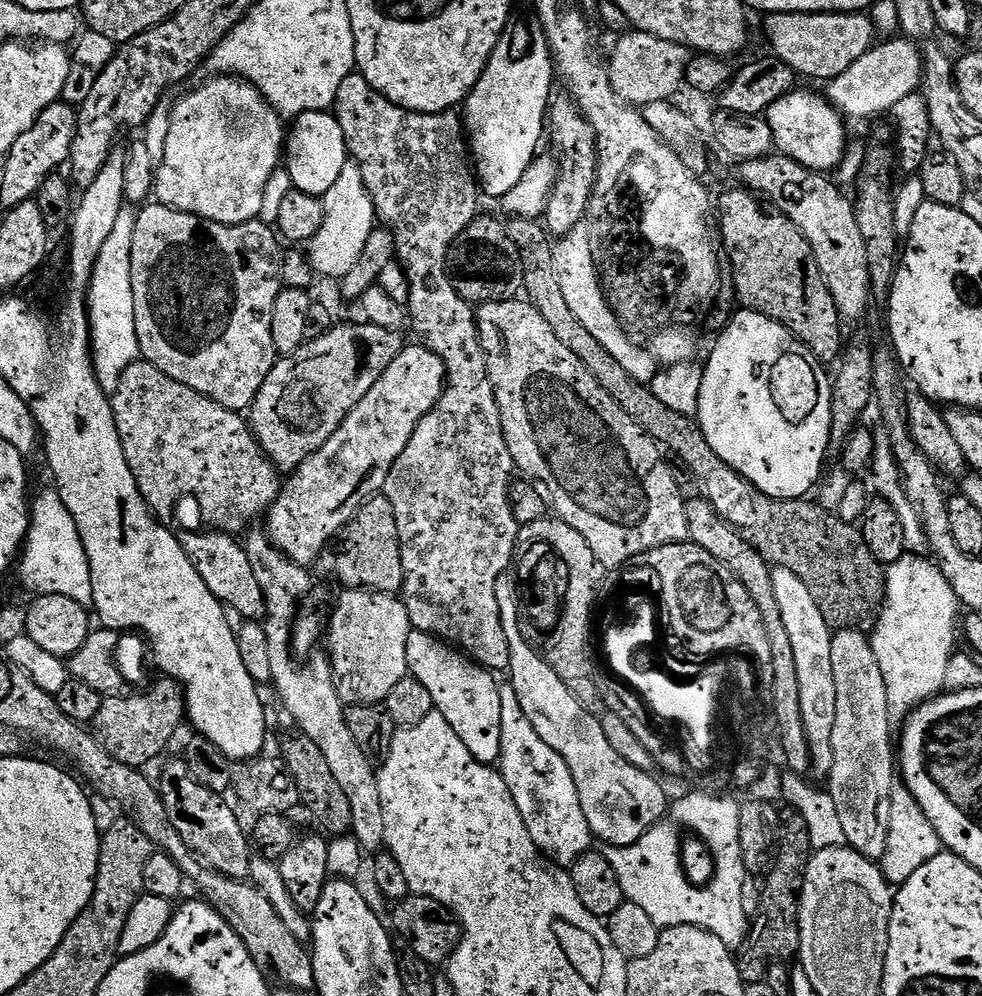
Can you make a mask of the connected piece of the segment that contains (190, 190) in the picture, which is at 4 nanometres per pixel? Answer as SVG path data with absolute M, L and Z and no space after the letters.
M213 75L212 80L205 82L201 88L193 90L189 96L184 96L170 112L170 134L162 142L162 148L158 156L159 164L156 169L156 187L154 196L157 201L174 210L182 210L186 214L194 214L203 220L210 220L215 224L245 224L259 217L262 210L262 198L266 195L266 182L270 182L270 174L274 174L282 164L282 153L286 148L286 124L279 112L264 99L264 95L255 88L249 80L242 80L239 76Z

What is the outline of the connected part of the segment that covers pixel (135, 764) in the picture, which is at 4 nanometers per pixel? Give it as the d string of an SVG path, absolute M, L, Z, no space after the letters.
M160 678L149 692L137 696L105 696L98 718L94 718L90 731L97 742L118 762L131 768L147 769L151 760L156 760L168 748L168 743L176 736L176 731L186 720L184 688L179 680Z

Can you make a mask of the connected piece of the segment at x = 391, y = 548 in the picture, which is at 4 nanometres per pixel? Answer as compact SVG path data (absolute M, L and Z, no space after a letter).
M377 494L361 504L356 517L344 527L339 537L340 556L332 560L332 568L340 572L345 589L363 588L389 594L404 591L404 567L398 538L398 522L394 522L394 506L382 494Z

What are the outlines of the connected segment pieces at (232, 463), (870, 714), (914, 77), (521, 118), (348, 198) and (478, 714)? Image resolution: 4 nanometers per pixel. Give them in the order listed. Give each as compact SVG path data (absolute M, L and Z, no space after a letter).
M141 358L135 364L126 366L126 374L122 374L122 382L118 382L118 390L111 393L112 409L114 410L114 422L118 426L118 434L122 442L122 454L126 454L126 466L130 466L130 474L134 474L134 482L146 502L148 511L161 522L168 522L168 519L176 512L176 503L183 496L193 496L200 503L200 512L209 529L229 534L244 534L253 527L256 519L263 517L268 509L276 502L276 496L282 487L282 476L278 469L269 462L268 456L260 448L256 436L252 432L252 425L239 412L232 412L226 406L214 402L210 397L198 394L198 390L190 390L190 386L182 386L182 382L174 382L162 370L158 370L153 364Z
M839 629L830 646L830 663L834 666L834 686L838 686L838 718L834 718L834 766L826 777L826 790L832 796L842 818L842 830L847 847L867 860L879 862L886 854L886 838L890 838L890 794L898 783L898 756L894 751L894 721L888 714L886 682L878 670L871 639L863 632Z
M893 38L877 43L846 74L838 74L827 85L826 96L833 107L850 118L864 120L867 116L891 113L892 108L902 102L911 92L921 87L924 74L924 57L921 49L907 38Z
M529 18L511 25L500 37L498 46L490 54L484 73L478 78L474 90L466 101L468 120L466 116L466 136L470 141L470 152L474 157L474 171L478 177L479 187L483 195L503 198L522 182L522 174L532 165L541 151L540 139L546 136L546 117L553 99L552 72L554 76L554 61L552 52L548 49L548 39L540 21Z
M349 162L346 166L342 166L338 182L330 186L330 190L322 199L324 202L322 230L318 230L318 234L314 234L314 238L308 241L306 255L317 277L343 278L346 274L350 274L350 269L358 263L358 257L362 255L366 241L378 226L376 207L372 195L366 190L366 182L362 182L362 170L359 164Z
M415 630L409 634L406 642L406 662L410 675L418 682L422 682L426 690L430 690L434 698L435 711L440 712L442 718L450 722L454 734L462 738L462 746L466 746L466 750L470 750L470 754L474 754L478 762L489 766L495 765L500 759L502 750L502 698L497 677L489 669L482 667L481 664L465 655L461 649L436 636Z

